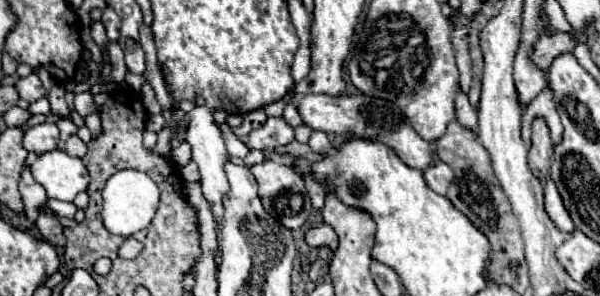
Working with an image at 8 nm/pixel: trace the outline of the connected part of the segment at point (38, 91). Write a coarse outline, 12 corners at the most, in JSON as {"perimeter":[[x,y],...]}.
{"perimeter":[[36,73],[16,83],[28,103],[46,97]]}

